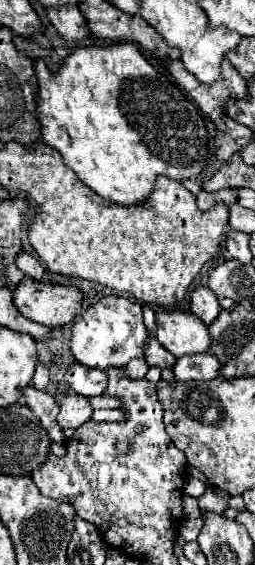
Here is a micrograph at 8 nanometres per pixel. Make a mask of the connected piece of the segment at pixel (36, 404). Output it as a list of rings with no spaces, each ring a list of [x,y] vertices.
[[[24,387],[22,389],[22,397],[26,399],[26,405],[36,413],[36,417],[40,417],[42,425],[48,429],[52,441],[56,443],[66,443],[66,437],[64,437],[64,429],[58,425],[56,421],[56,415],[58,415],[58,409],[56,409],[56,401],[52,395],[48,395],[46,391],[36,391],[34,387]]]

